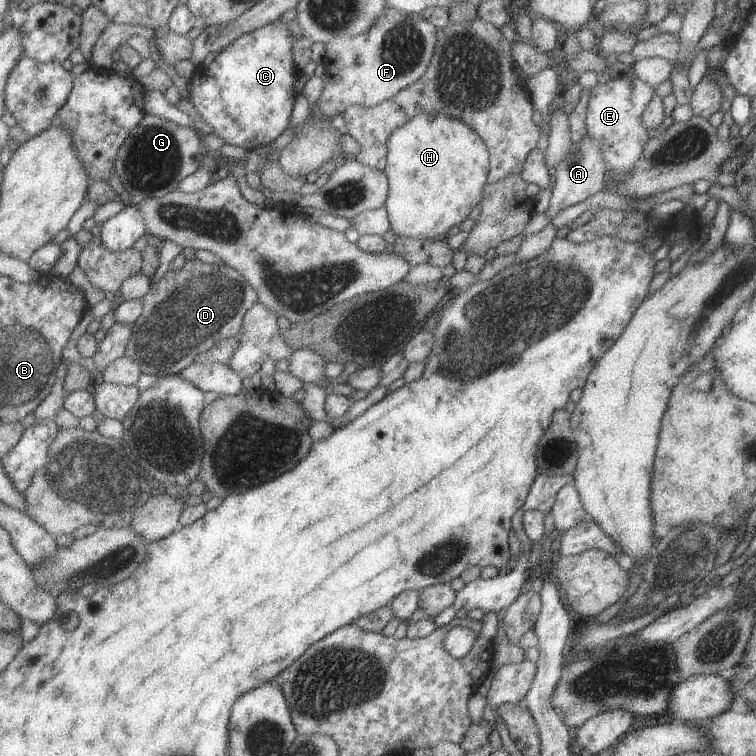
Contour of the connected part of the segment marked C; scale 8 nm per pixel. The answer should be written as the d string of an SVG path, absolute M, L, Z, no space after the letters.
M283 20L267 24L255 32L241 36L235 44L225 48L215 60L207 66L196 66L191 80L191 98L197 114L213 128L213 134L223 138L229 145L240 146L255 151L260 146L268 146L275 142L291 124L295 100L299 92L295 90L295 82L302 70L293 60L295 36Z

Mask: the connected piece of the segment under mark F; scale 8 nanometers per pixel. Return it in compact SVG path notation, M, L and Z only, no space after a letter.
M390 9L377 18L371 30L357 36L337 36L335 40L325 43L326 73L323 75L325 88L317 105L318 114L331 120L339 114L344 115L352 105L375 107L391 98L395 98L401 90L405 90L425 76L434 58L437 48L437 32L439 28L426 20L419 13L405 13Z

